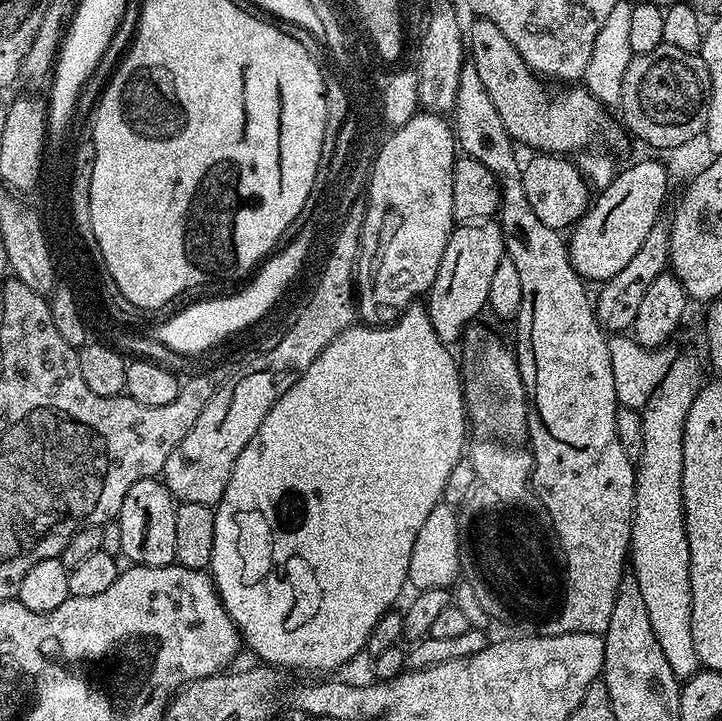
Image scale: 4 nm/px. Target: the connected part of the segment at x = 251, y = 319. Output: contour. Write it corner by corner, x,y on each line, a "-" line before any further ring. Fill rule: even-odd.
303,219
297,227
299,230
294,240
289,239
276,253
263,261
253,277
246,282
249,283
234,294
196,302
186,307
184,312
178,313
176,318
168,318
160,323
156,330
159,342
180,356
187,356
191,350
204,348
212,342
220,342
224,334
230,338
235,337
238,332
262,319
281,298
297,276
298,269
303,266
310,252
310,246
316,238
315,227
317,228
317,225
313,219

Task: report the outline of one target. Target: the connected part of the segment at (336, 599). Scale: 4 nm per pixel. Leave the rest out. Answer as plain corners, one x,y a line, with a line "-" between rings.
420,302
409,306
395,324
347,328
333,338
322,354
314,358
314,362
310,362
302,378
298,378
298,382
294,382
294,386
290,386
290,390
286,390
286,394
270,406
270,414
262,418
262,426
258,426
254,438
246,442
246,450
238,454
230,482
226,482
220,503
215,505
214,554
210,575
216,583
216,592
226,614
230,614
240,629
247,651
249,648
260,659
257,661
277,670
297,668
300,672
335,673
332,672
335,668
342,667
347,660
365,651
370,630
395,605
392,603
396,595
404,584
406,586
406,565
414,550
414,538
418,538
418,530
422,530
422,522
426,522
430,510
443,501
446,478
450,478
450,470
454,470
466,452
462,368
457,357
455,360
448,352
451,352
449,345
434,334
427,307

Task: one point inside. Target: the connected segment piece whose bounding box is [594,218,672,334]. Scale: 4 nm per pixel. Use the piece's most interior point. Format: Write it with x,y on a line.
616,305

